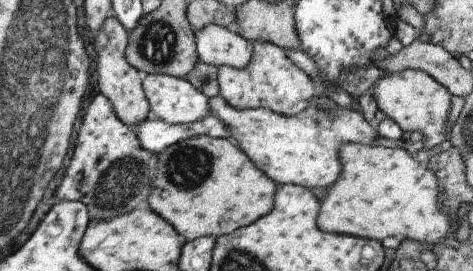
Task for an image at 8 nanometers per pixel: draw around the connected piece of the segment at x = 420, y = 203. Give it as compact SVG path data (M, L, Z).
M346 143L338 151L342 163L342 175L326 189L326 199L321 201L322 229L345 236L364 237L382 242L386 237L398 237L401 240L414 239L422 246L436 245L448 235L451 229L451 214L444 211L439 196L439 181L436 173L426 168L424 163L414 159L405 148L387 148L384 146Z

